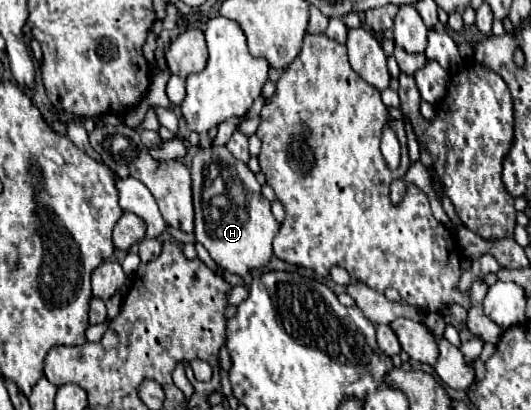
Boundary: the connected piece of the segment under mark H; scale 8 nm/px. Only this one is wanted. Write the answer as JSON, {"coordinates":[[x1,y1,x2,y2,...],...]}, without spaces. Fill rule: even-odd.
{"coordinates":[[202,147,192,161,194,195,194,237,206,247,210,257,226,271,246,277,250,271,266,267,272,257,272,239,280,225,270,211,270,201,260,193,260,183,246,163,234,159,226,147]]}

